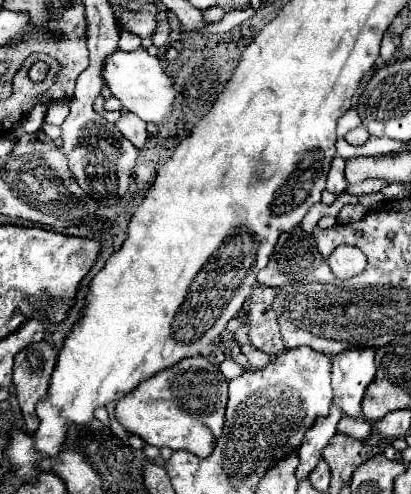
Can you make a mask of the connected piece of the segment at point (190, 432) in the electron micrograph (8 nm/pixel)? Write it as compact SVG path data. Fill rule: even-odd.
M197 356L197 358L185 358L179 364L167 368L167 370L161 370L159 374L141 382L133 392L129 392L125 398L121 398L117 402L115 420L129 434L143 438L151 446L157 446L157 448L167 446L171 450L189 450L199 458L207 458L213 452L215 440L221 436L225 404L227 404L227 380L225 380L225 376L207 358Z

